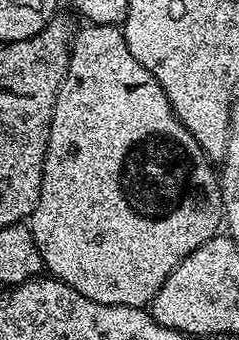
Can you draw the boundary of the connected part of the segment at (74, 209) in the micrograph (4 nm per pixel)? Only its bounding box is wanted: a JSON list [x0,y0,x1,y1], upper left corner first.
[29,23,223,308]

